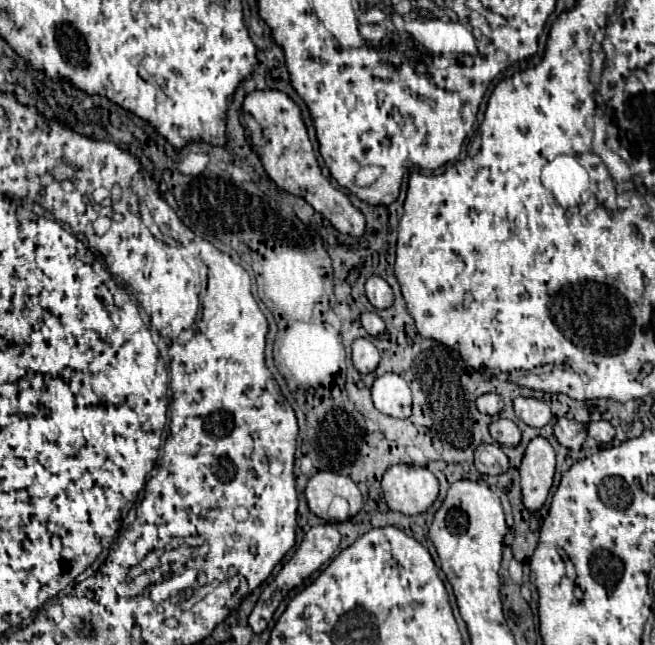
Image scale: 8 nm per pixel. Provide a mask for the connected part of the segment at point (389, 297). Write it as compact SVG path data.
M372 275L366 281L366 295L368 301L376 307L376 309L386 309L394 303L394 295L392 295L392 287L378 275Z

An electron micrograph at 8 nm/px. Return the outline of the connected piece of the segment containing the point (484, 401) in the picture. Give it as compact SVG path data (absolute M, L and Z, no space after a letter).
M486 393L486 395L478 397L476 407L478 407L480 413L486 413L486 415L498 415L498 413L502 411L504 403L502 403L502 397L500 397L500 395L496 395L496 393Z

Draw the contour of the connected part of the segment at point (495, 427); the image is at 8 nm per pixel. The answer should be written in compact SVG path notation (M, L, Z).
M494 417L492 423L490 423L490 435L500 445L510 445L512 447L512 445L518 445L520 443L520 429L510 419Z

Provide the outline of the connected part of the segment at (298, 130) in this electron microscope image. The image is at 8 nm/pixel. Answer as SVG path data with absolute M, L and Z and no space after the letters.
M264 89L264 91L252 91L244 97L242 111L250 113L256 123L262 127L264 137L268 139L268 145L258 149L258 157L264 165L264 171L268 177L284 191L306 199L318 213L322 213L340 233L352 235L352 237L362 237L364 235L364 215L350 203L350 199L342 193L336 191L330 181L322 175L318 161L312 151L312 143L308 139L304 121L300 117L298 105L282 91L274 89Z

